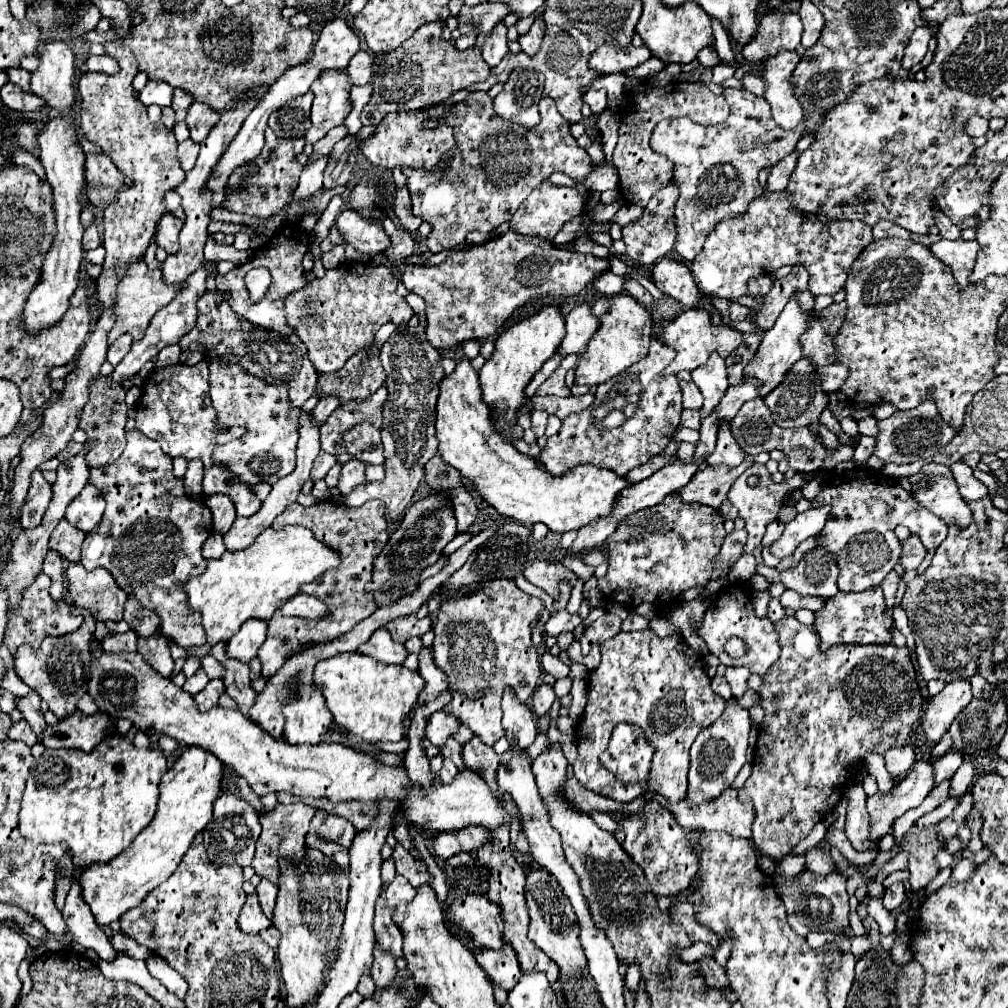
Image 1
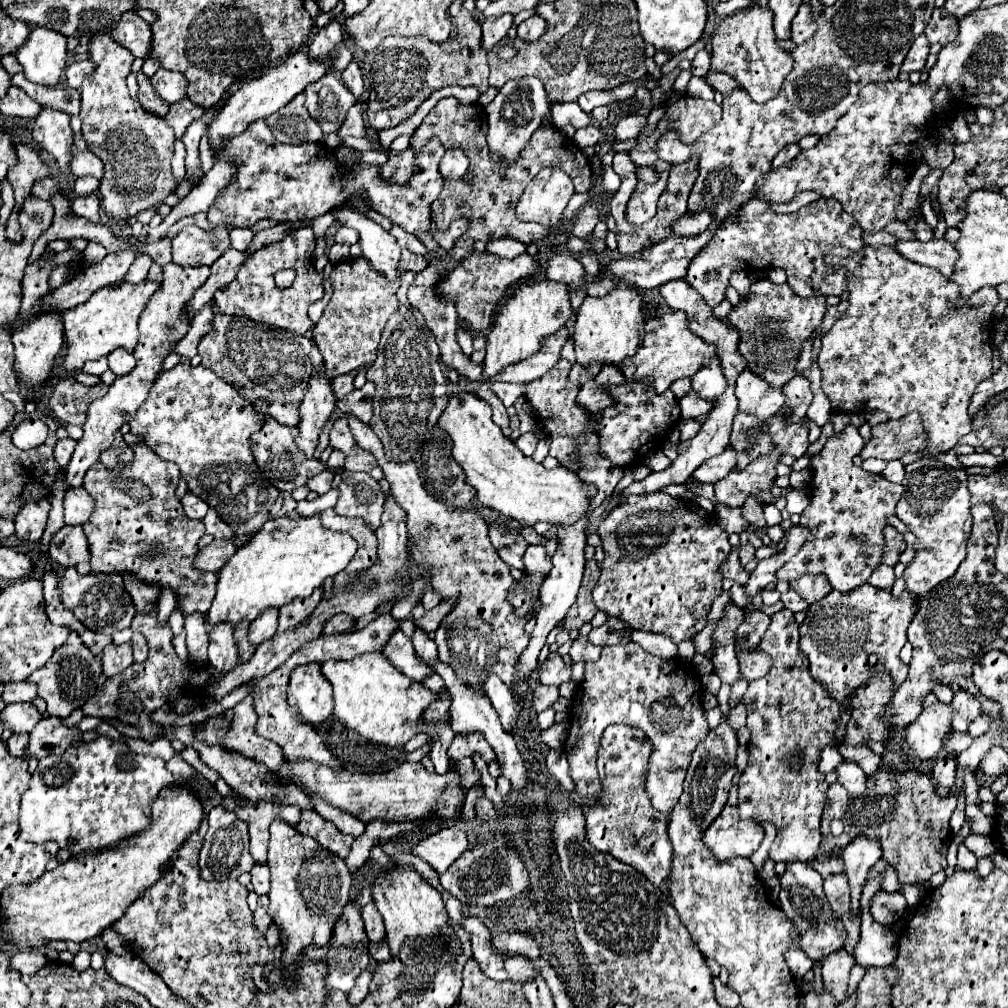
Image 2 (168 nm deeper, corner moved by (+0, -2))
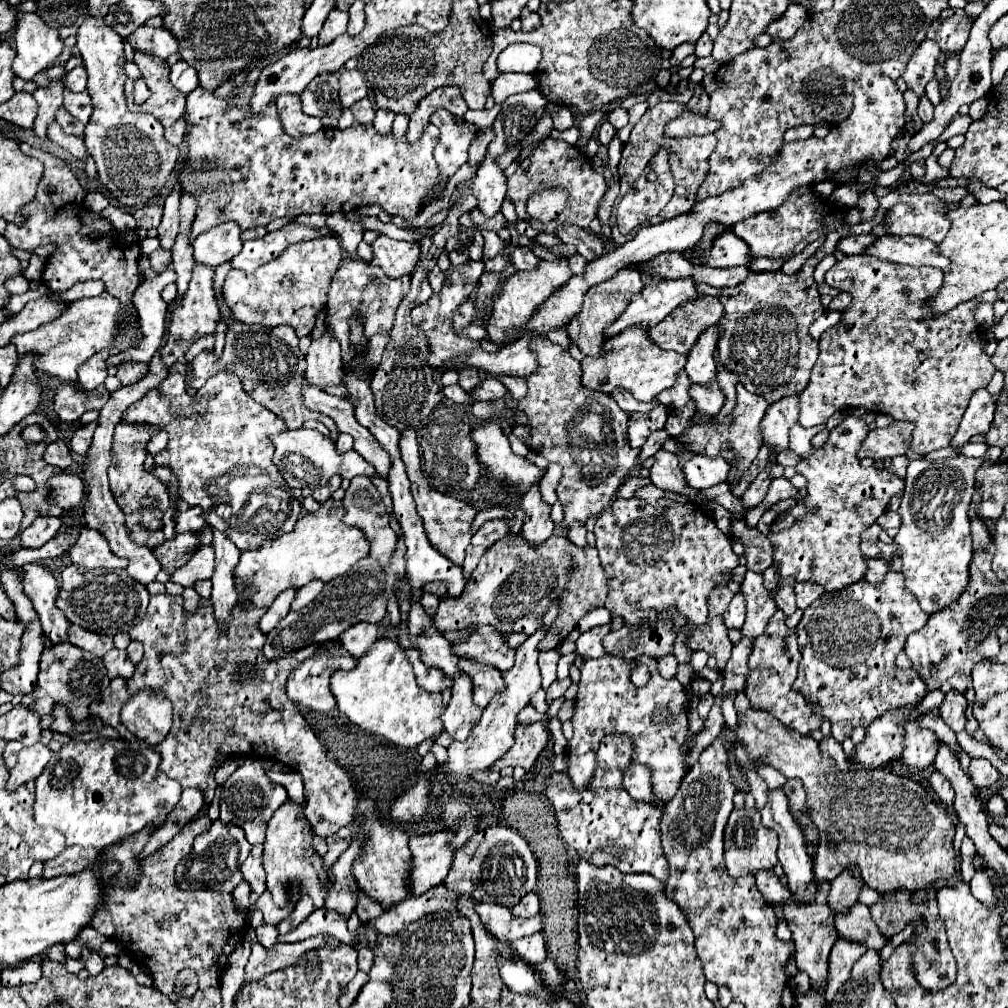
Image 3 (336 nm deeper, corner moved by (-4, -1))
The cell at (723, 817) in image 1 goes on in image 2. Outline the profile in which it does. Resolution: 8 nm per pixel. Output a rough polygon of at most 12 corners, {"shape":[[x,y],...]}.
{"shape":[[726,804],[704,844],[724,862],[750,858],[764,828]]}

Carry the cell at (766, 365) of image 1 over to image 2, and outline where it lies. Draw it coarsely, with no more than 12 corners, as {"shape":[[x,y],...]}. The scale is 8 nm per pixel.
{"shape":[[750,370],[736,380],[740,412],[766,422],[784,404]]}

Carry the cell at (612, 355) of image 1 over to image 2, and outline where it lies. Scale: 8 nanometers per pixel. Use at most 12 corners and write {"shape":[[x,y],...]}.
{"shape":[[638,290],[586,296],[572,334],[578,364],[620,364],[644,332]]}

